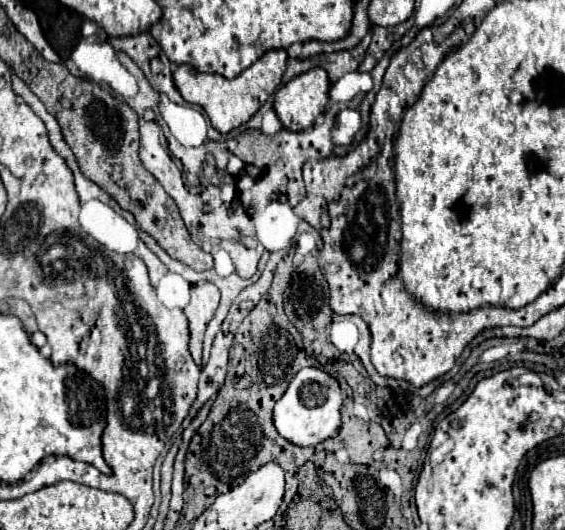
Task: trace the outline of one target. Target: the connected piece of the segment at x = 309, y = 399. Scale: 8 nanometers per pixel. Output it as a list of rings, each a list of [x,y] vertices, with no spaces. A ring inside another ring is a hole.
[[[317,367],[301,369],[289,383],[283,397],[275,403],[273,421],[277,433],[295,445],[317,445],[337,435],[341,425],[341,389],[335,377]]]

